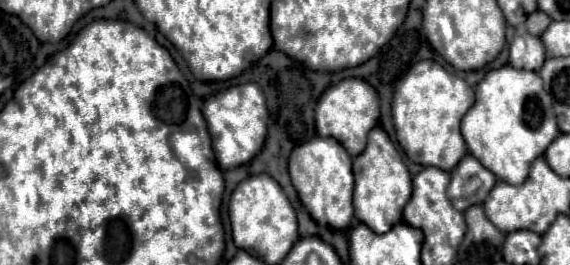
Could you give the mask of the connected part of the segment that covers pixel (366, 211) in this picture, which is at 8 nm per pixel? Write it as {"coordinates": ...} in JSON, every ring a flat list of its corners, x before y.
{"coordinates":[[381,127,371,129,369,143,363,155,357,155,353,161,353,175,355,175,355,195,353,195,355,217,361,223,367,223,367,227,371,227,375,233,389,231,395,223,401,221,403,207,411,197,411,175,399,151,395,149,389,135]]}

